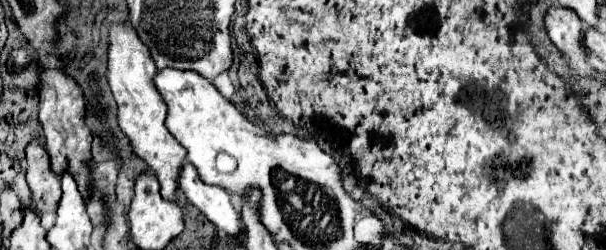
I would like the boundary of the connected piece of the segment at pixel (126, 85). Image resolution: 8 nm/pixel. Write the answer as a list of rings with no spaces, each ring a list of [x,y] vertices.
[[[125,22],[121,26],[111,26],[109,34],[111,34],[111,46],[109,46],[107,80],[113,90],[117,110],[119,110],[117,124],[123,130],[123,134],[129,138],[133,154],[139,156],[141,160],[145,160],[149,170],[155,172],[155,176],[161,184],[161,196],[165,196],[165,200],[177,202],[179,176],[181,176],[181,168],[185,164],[185,148],[165,128],[167,104],[153,82],[153,78],[157,74],[155,62],[147,50],[147,46],[143,46],[143,42],[135,36],[133,26],[129,22]]]

